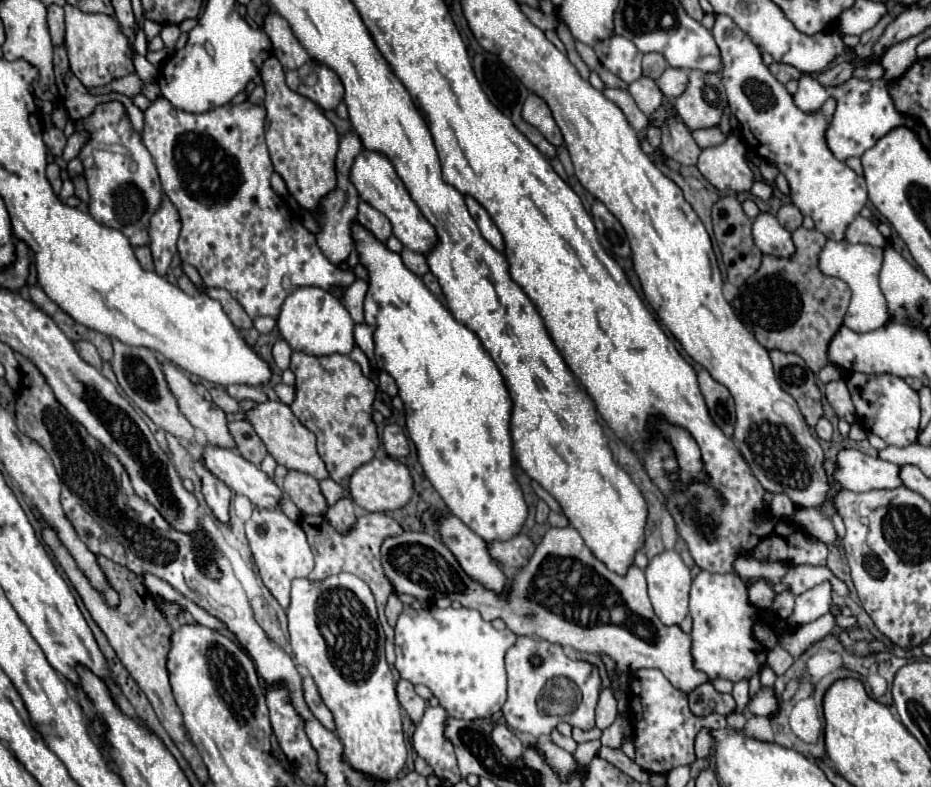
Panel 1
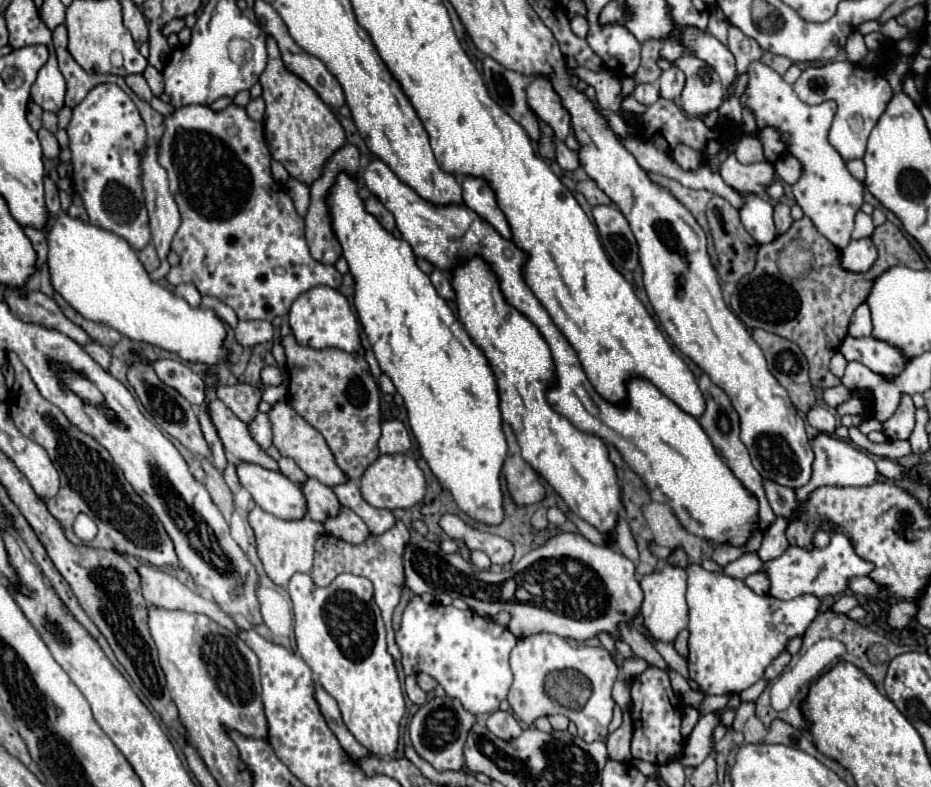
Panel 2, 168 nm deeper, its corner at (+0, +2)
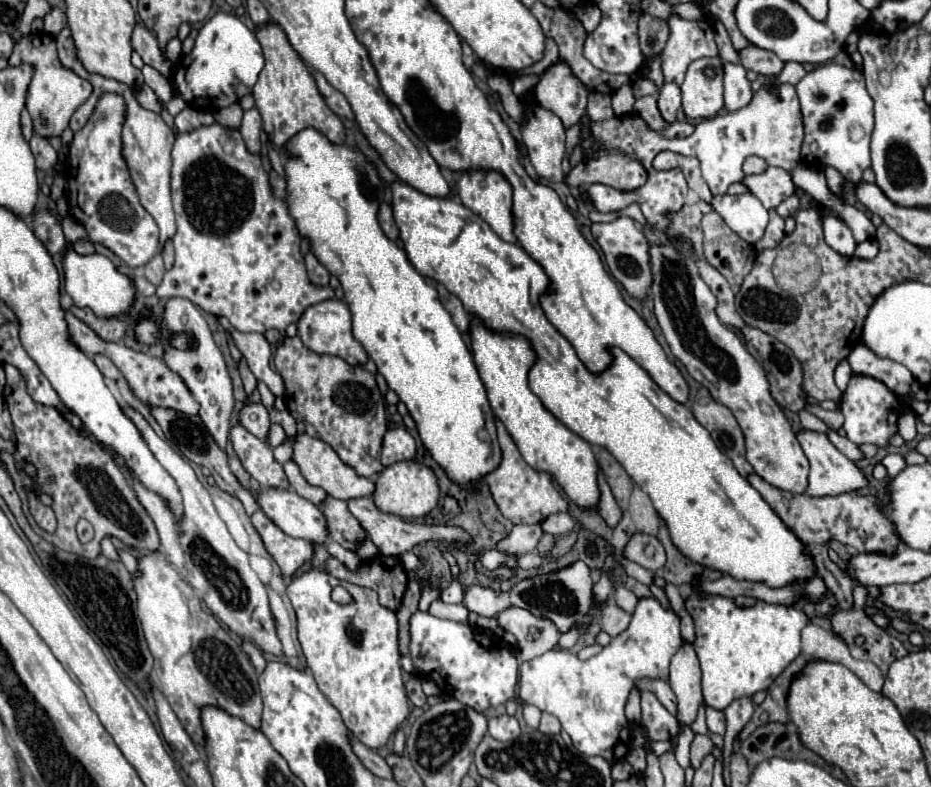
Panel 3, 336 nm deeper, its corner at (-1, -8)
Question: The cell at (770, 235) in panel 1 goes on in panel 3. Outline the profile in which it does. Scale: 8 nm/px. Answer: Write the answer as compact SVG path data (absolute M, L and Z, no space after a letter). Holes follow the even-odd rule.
M753 193L745 195L715 195L711 207L723 217L723 221L751 245L757 243L767 227L767 209Z

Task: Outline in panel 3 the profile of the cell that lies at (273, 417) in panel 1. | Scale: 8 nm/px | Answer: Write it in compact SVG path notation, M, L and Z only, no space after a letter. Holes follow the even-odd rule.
M299 433L295 439L295 449L293 449L293 461L299 465L303 477L307 479L307 483L317 485L321 489L327 491L327 495L335 497L335 499L355 499L355 497L371 497L375 491L375 483L367 477L361 477L355 473L353 467L345 465L339 455L321 439L313 439L305 433Z

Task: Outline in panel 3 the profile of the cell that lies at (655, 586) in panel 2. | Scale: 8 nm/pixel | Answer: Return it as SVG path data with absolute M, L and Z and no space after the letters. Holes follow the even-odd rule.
M641 599L635 607L635 613L631 617L629 627L611 639L609 645L603 647L601 653L595 657L581 661L577 655L563 651L563 649L551 649L543 653L541 657L535 657L531 661L521 663L521 689L519 697L523 703L537 705L541 711L547 711L555 715L563 727L563 731L569 733L573 745L587 757L601 755L611 765L615 763L615 745L617 743L629 743L631 731L629 721L625 717L625 703L629 699L631 689L639 679L663 679L669 677L669 661L683 645L681 633L679 633L679 617L671 609L663 609L659 601L655 599Z

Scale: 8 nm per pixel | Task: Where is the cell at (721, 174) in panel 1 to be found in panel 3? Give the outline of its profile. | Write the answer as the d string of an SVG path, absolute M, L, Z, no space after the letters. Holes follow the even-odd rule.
M769 167L761 175L749 175L743 179L749 191L763 203L765 209L775 209L783 199L795 193L795 183L791 173L781 167Z

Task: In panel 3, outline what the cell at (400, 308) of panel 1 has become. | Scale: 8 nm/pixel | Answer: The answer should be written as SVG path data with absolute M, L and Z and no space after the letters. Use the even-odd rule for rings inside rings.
M305 127L295 133L285 145L285 153L289 215L293 217L299 235L309 239L311 251L319 263L325 265L329 273L337 275L345 291L345 301L353 313L353 337L375 361L389 389L393 389L407 405L431 457L447 471L451 481L461 487L471 487L501 461L499 447L491 447L477 437L485 427L485 409L489 407L487 393L463 335L441 305L437 289L425 283L409 263L405 251L397 247L395 241L387 239L379 227L377 211L385 201L385 181L379 177L375 165L369 165L369 161L361 161L357 153L349 153L349 149L341 149L341 145L331 143L313 127Z

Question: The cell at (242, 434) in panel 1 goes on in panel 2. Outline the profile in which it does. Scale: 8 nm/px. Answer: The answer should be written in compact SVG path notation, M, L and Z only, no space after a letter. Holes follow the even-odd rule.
M258 413L248 423L248 431L250 431L252 439L262 447L262 451L266 451L272 445L272 431L270 431L270 423L268 423L268 415L266 413Z

